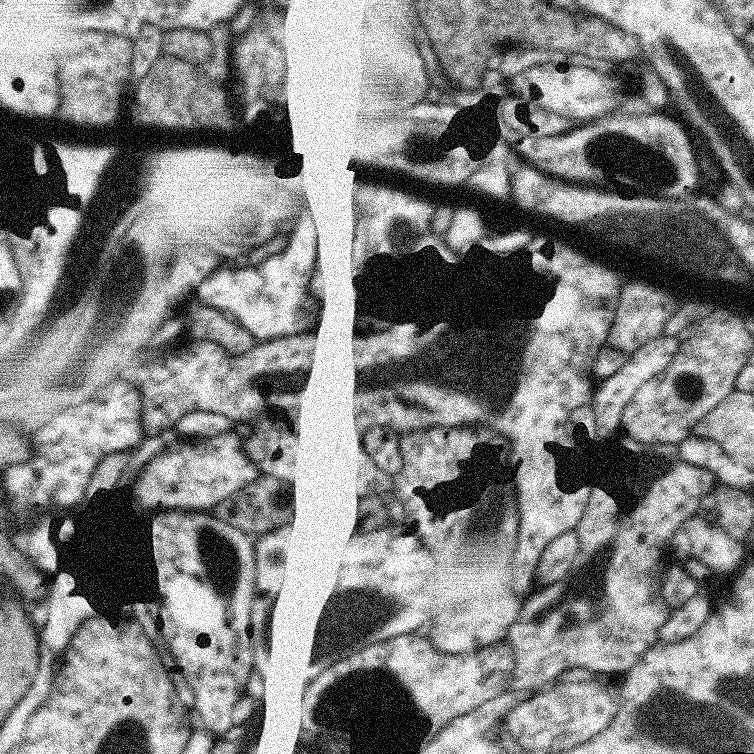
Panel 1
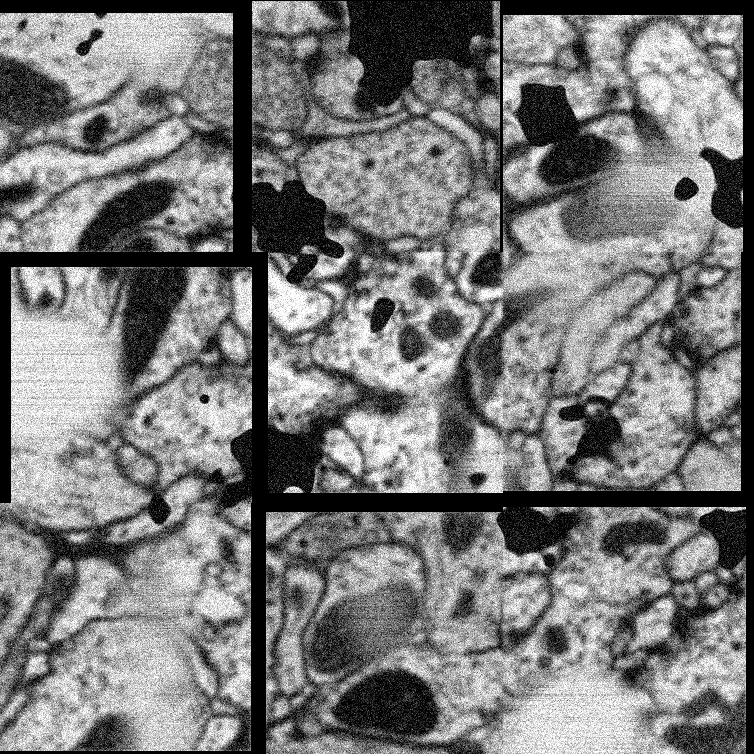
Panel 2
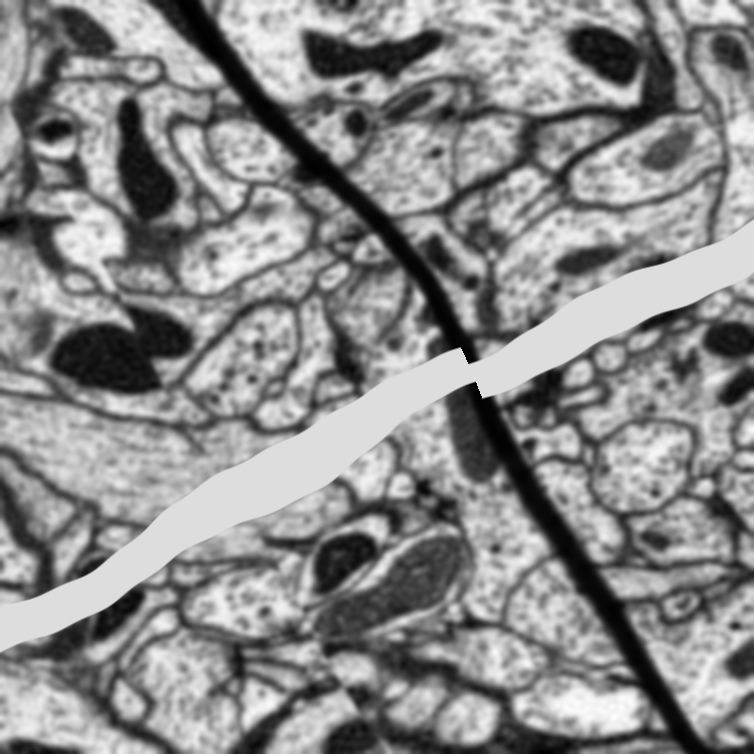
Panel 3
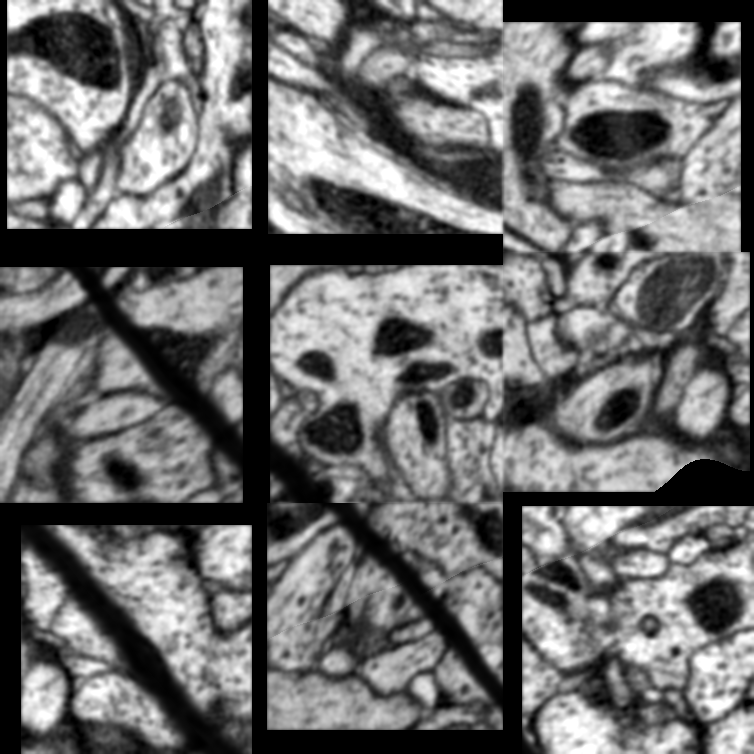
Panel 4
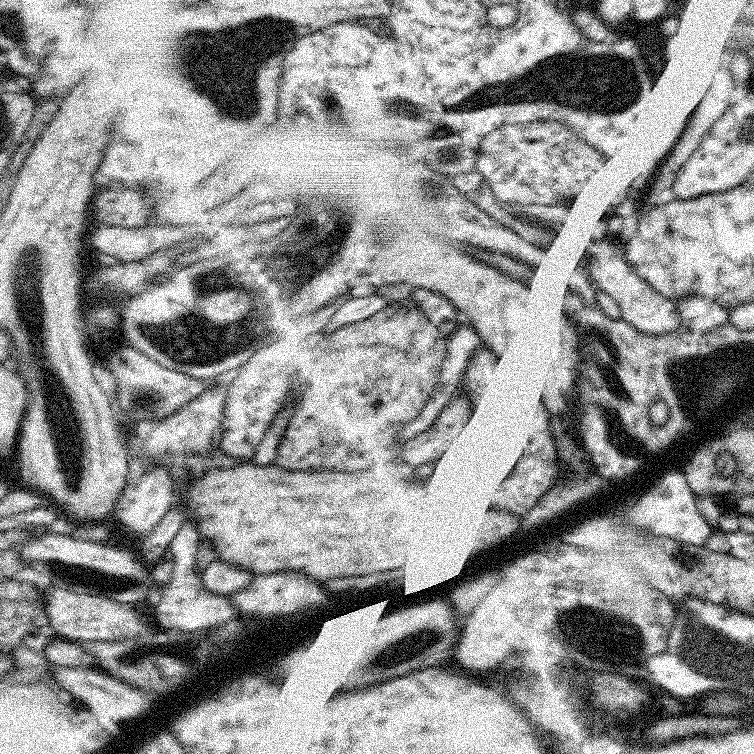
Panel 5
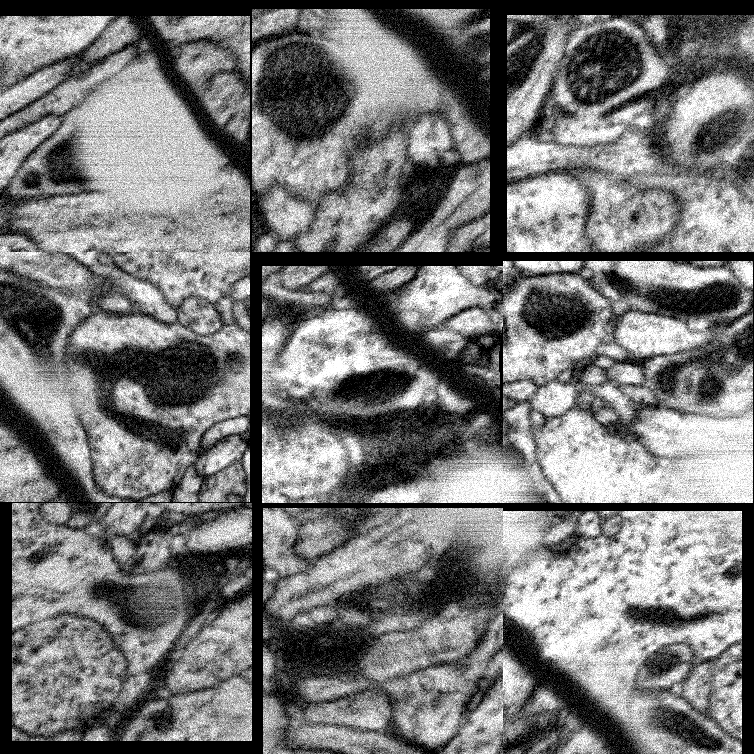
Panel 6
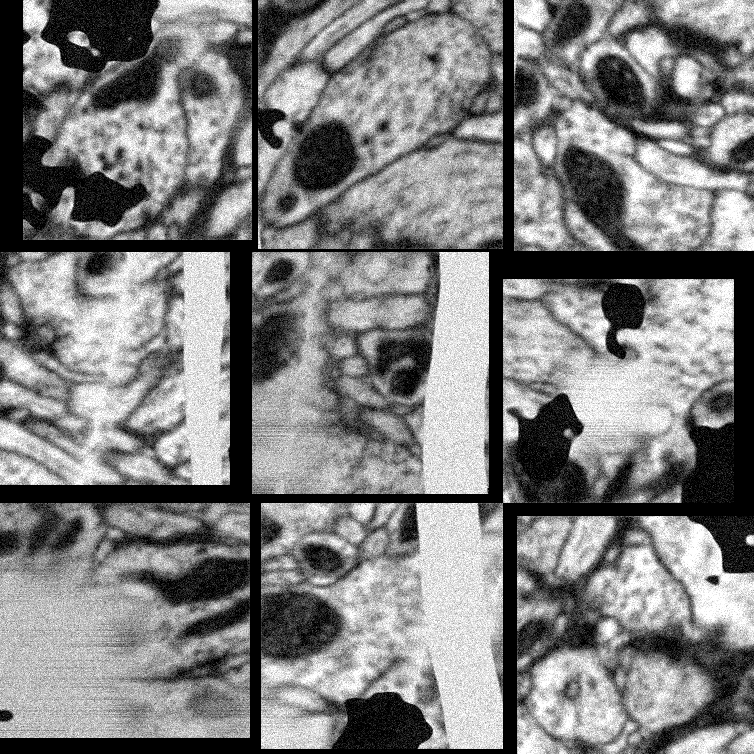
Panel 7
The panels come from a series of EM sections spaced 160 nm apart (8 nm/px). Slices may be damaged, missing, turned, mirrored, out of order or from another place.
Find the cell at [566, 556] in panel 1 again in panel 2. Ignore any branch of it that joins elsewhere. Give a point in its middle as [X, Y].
[510, 606]

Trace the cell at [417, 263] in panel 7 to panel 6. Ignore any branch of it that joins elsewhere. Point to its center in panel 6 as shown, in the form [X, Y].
[642, 277]

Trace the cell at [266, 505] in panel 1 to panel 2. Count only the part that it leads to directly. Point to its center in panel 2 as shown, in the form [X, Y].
[320, 537]

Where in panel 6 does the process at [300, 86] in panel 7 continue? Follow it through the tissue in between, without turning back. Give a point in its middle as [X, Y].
[475, 748]

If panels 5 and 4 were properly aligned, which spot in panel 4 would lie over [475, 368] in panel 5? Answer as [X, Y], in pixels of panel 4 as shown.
[468, 598]

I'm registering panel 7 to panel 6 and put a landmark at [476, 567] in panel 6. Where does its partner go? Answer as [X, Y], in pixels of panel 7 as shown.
[171, 307]

